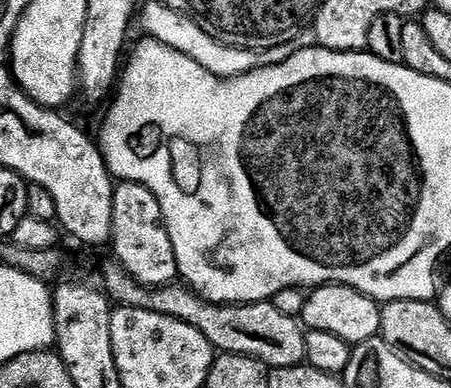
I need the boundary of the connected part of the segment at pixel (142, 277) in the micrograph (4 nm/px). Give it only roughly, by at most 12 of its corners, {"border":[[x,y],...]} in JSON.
{"border":[[115,185],[109,245],[138,285],[179,277],[161,203]]}

